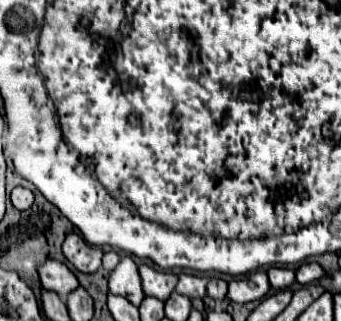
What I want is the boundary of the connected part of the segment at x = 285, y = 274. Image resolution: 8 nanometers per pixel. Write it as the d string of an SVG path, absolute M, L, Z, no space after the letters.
M272 266L268 268L268 280L270 280L270 286L276 288L276 290L286 290L288 286L294 284L294 270L290 268L278 268L278 266Z

